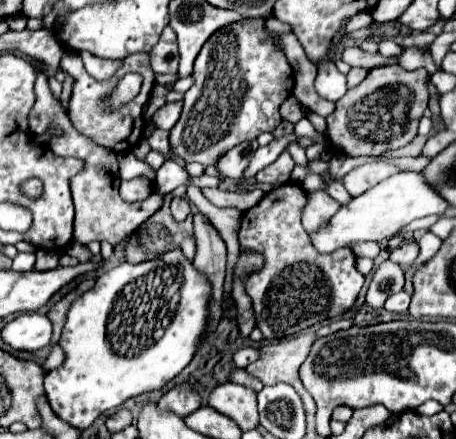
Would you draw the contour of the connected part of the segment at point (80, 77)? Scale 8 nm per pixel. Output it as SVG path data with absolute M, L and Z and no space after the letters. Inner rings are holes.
M136 52L136 54L130 54L128 58L122 60L122 66L116 70L116 74L108 80L96 80L92 78L86 70L84 70L84 64L82 64L82 58L80 56L64 56L62 62L60 62L60 68L64 72L68 72L72 78L74 78L74 90L72 90L72 98L70 98L70 108L68 108L68 118L72 122L74 128L78 128L80 134L92 138L94 142L98 142L100 146L108 148L108 150L114 150L114 152L126 152L130 148L134 148L140 138L142 138L142 132L144 132L144 118L142 118L142 110L144 110L144 104L148 102L150 98L150 90L154 86L154 72L150 68L150 62L148 62L148 52ZM128 72L138 72L144 76L144 84L140 88L140 94L130 102L126 104L122 110L116 110L116 112L104 112L102 106L100 106L100 100L104 98L106 92L110 92L116 84L116 80Z

